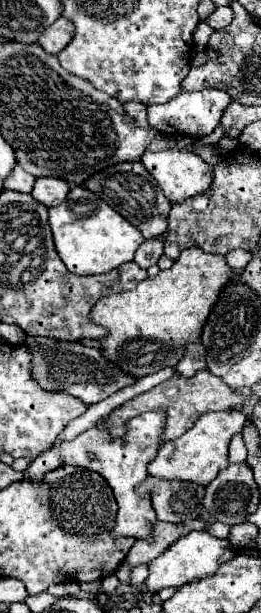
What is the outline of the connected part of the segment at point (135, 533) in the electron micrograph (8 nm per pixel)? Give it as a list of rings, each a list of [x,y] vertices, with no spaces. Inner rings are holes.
[[[146,411],[146,413],[140,413],[138,417],[132,417],[130,423],[126,423],[126,433],[122,437],[114,439],[108,423],[104,419],[102,423],[96,423],[88,431],[80,433],[76,439],[58,441],[54,447],[42,451],[36,459],[32,459],[32,463],[24,471],[22,479],[36,483],[44,477],[44,473],[58,469],[62,465],[78,465],[82,469],[92,469],[108,481],[108,485],[114,491],[116,503],[118,503],[116,527],[112,529],[112,533],[118,537],[130,535],[136,539],[150,537],[150,523],[156,521],[156,515],[150,505],[150,493],[140,495],[136,491],[136,485],[144,483],[144,479],[148,477],[146,467],[156,457],[156,451],[160,447],[162,433],[164,433],[164,423],[166,423],[166,411],[152,411],[152,413]]]

